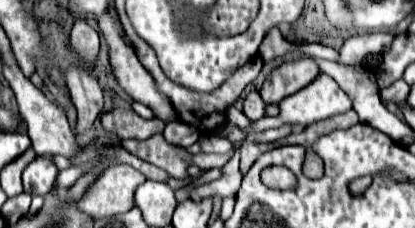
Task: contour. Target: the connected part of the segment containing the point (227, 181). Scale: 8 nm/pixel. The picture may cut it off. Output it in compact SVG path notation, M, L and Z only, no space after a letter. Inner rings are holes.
M236 149L236 153L232 155L232 159L224 165L224 175L218 179L218 181L212 181L212 183L204 183L204 185L188 185L184 187L186 193L200 201L202 197L208 197L208 195L236 195L236 191L240 189L240 181L242 181L242 175L240 175L240 149Z

